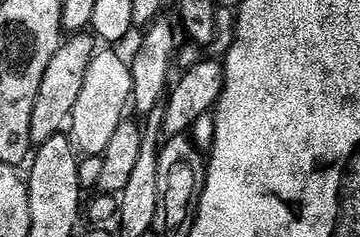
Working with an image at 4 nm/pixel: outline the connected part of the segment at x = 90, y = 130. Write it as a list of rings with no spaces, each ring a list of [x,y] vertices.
[[[100,49],[91,58],[89,72],[85,72],[85,82],[81,84],[81,94],[77,96],[77,104],[71,113],[69,134],[80,155],[102,155],[109,148],[109,140],[113,132],[117,132],[117,124],[125,121],[126,110],[131,102],[131,67],[128,59],[114,54],[114,49]]]

